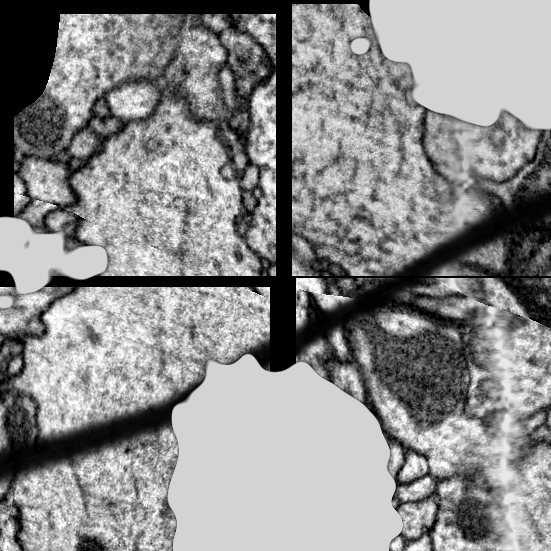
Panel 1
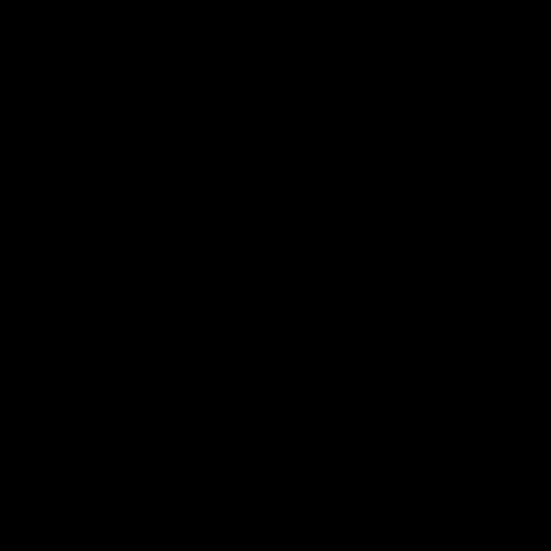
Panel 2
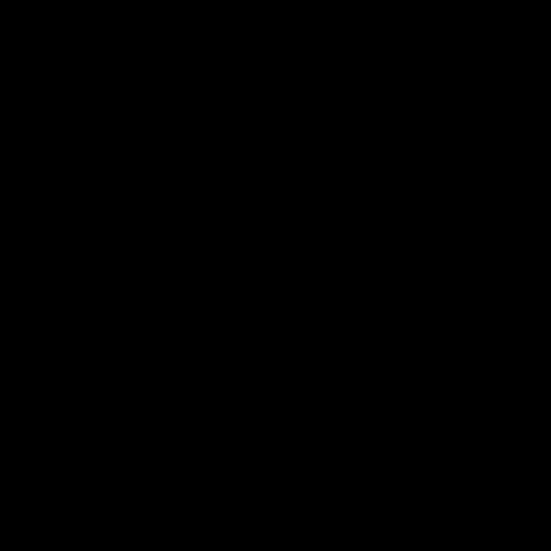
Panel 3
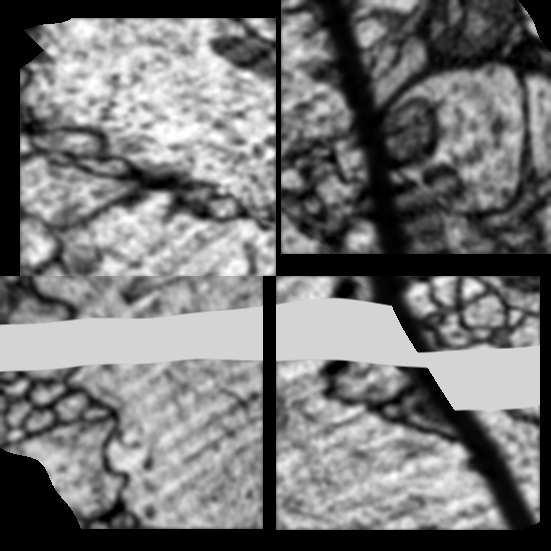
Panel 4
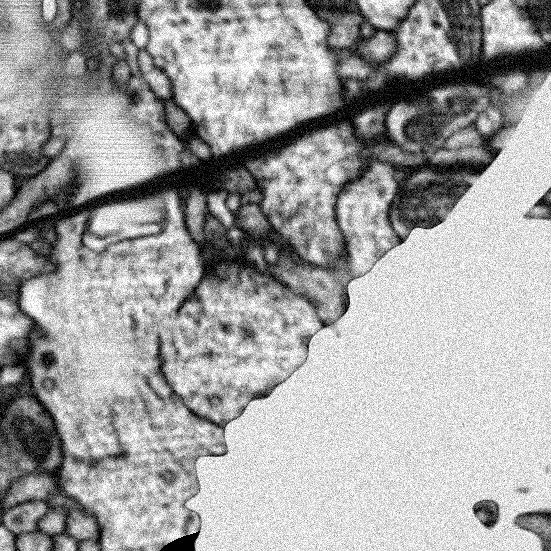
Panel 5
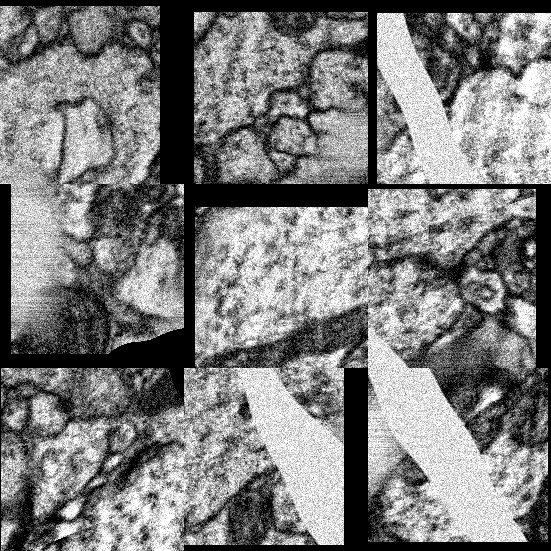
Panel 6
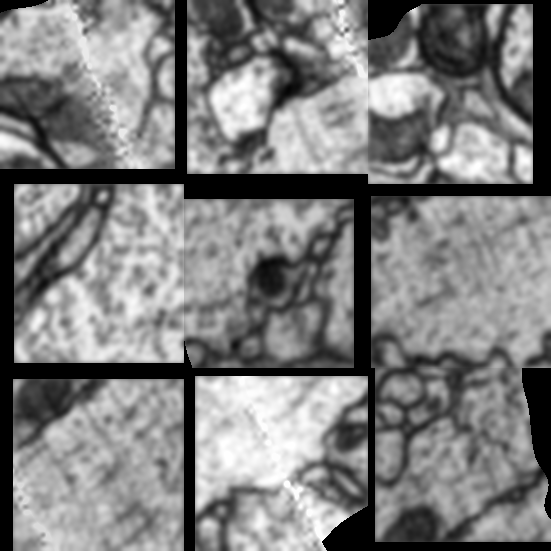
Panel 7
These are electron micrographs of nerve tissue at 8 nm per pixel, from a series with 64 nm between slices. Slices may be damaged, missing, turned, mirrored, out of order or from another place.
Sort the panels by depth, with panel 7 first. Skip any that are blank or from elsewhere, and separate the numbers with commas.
7, 1, 4, 6, 5

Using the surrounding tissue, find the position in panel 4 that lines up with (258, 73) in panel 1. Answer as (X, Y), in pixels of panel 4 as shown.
(97, 139)

